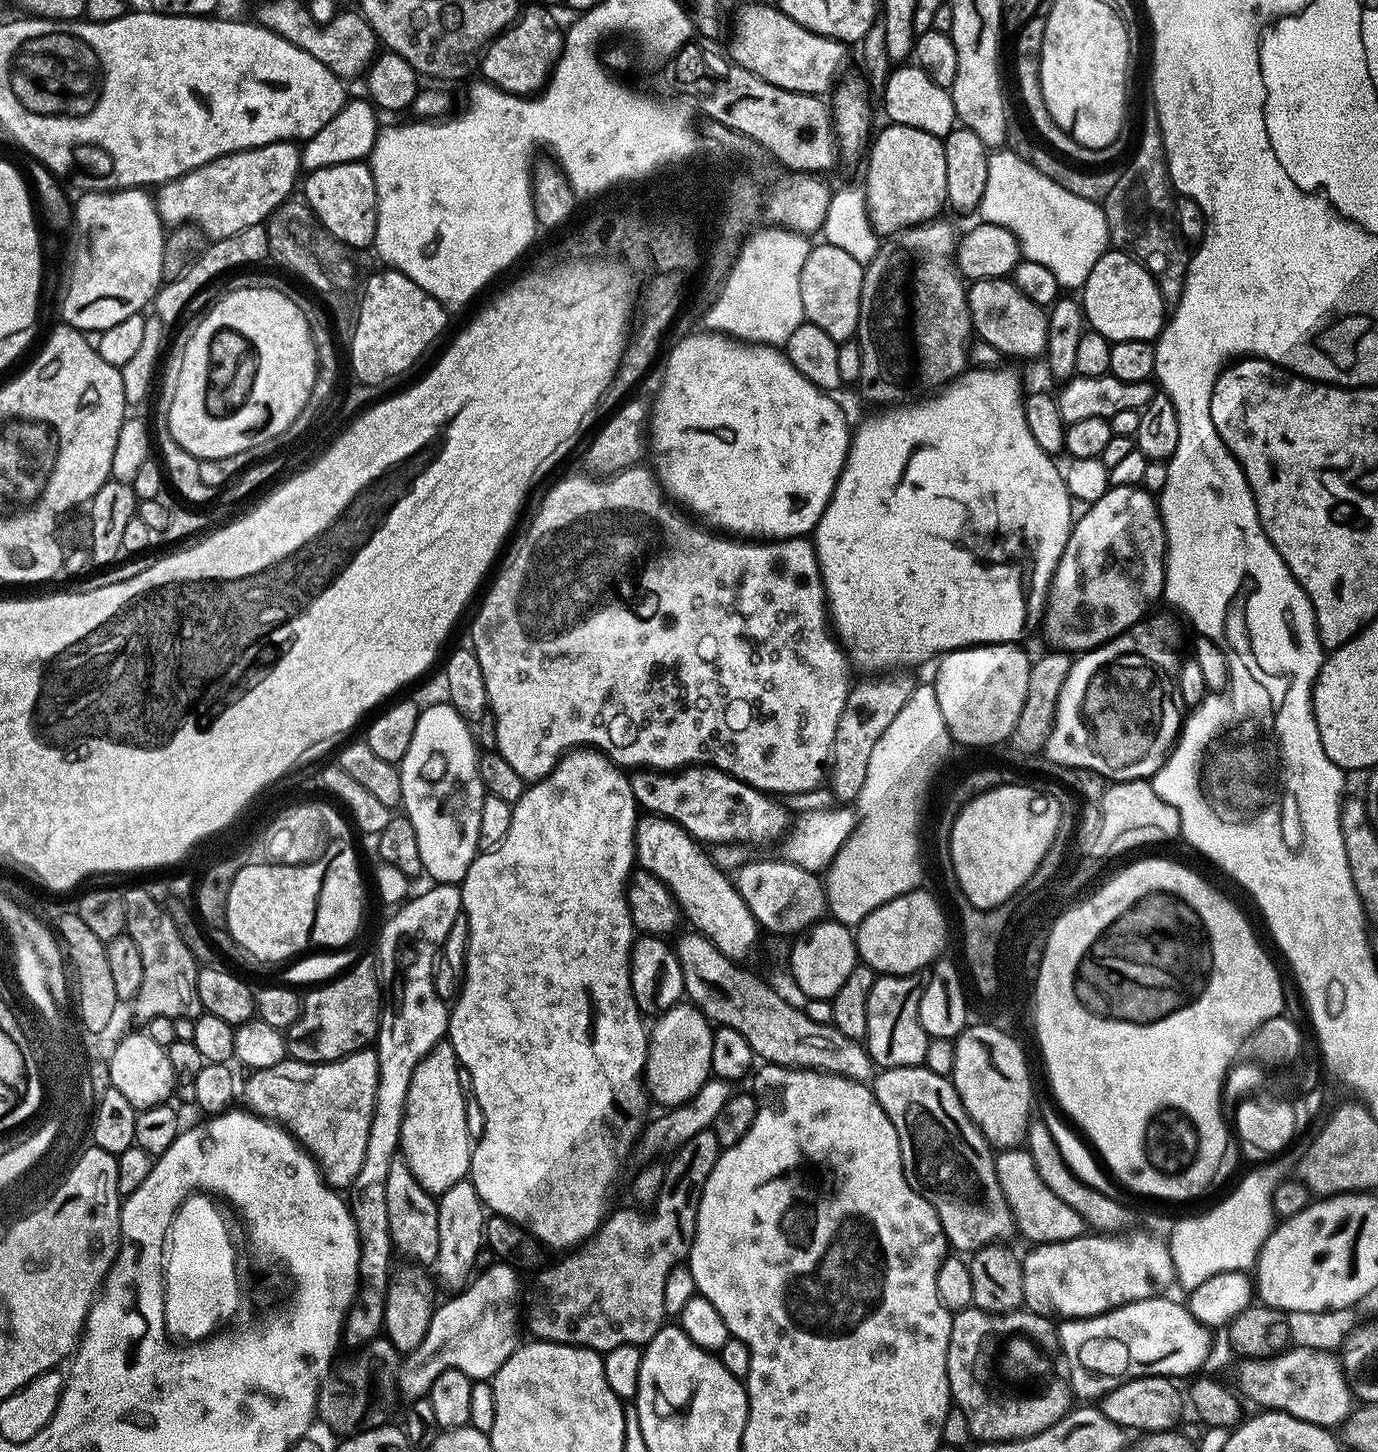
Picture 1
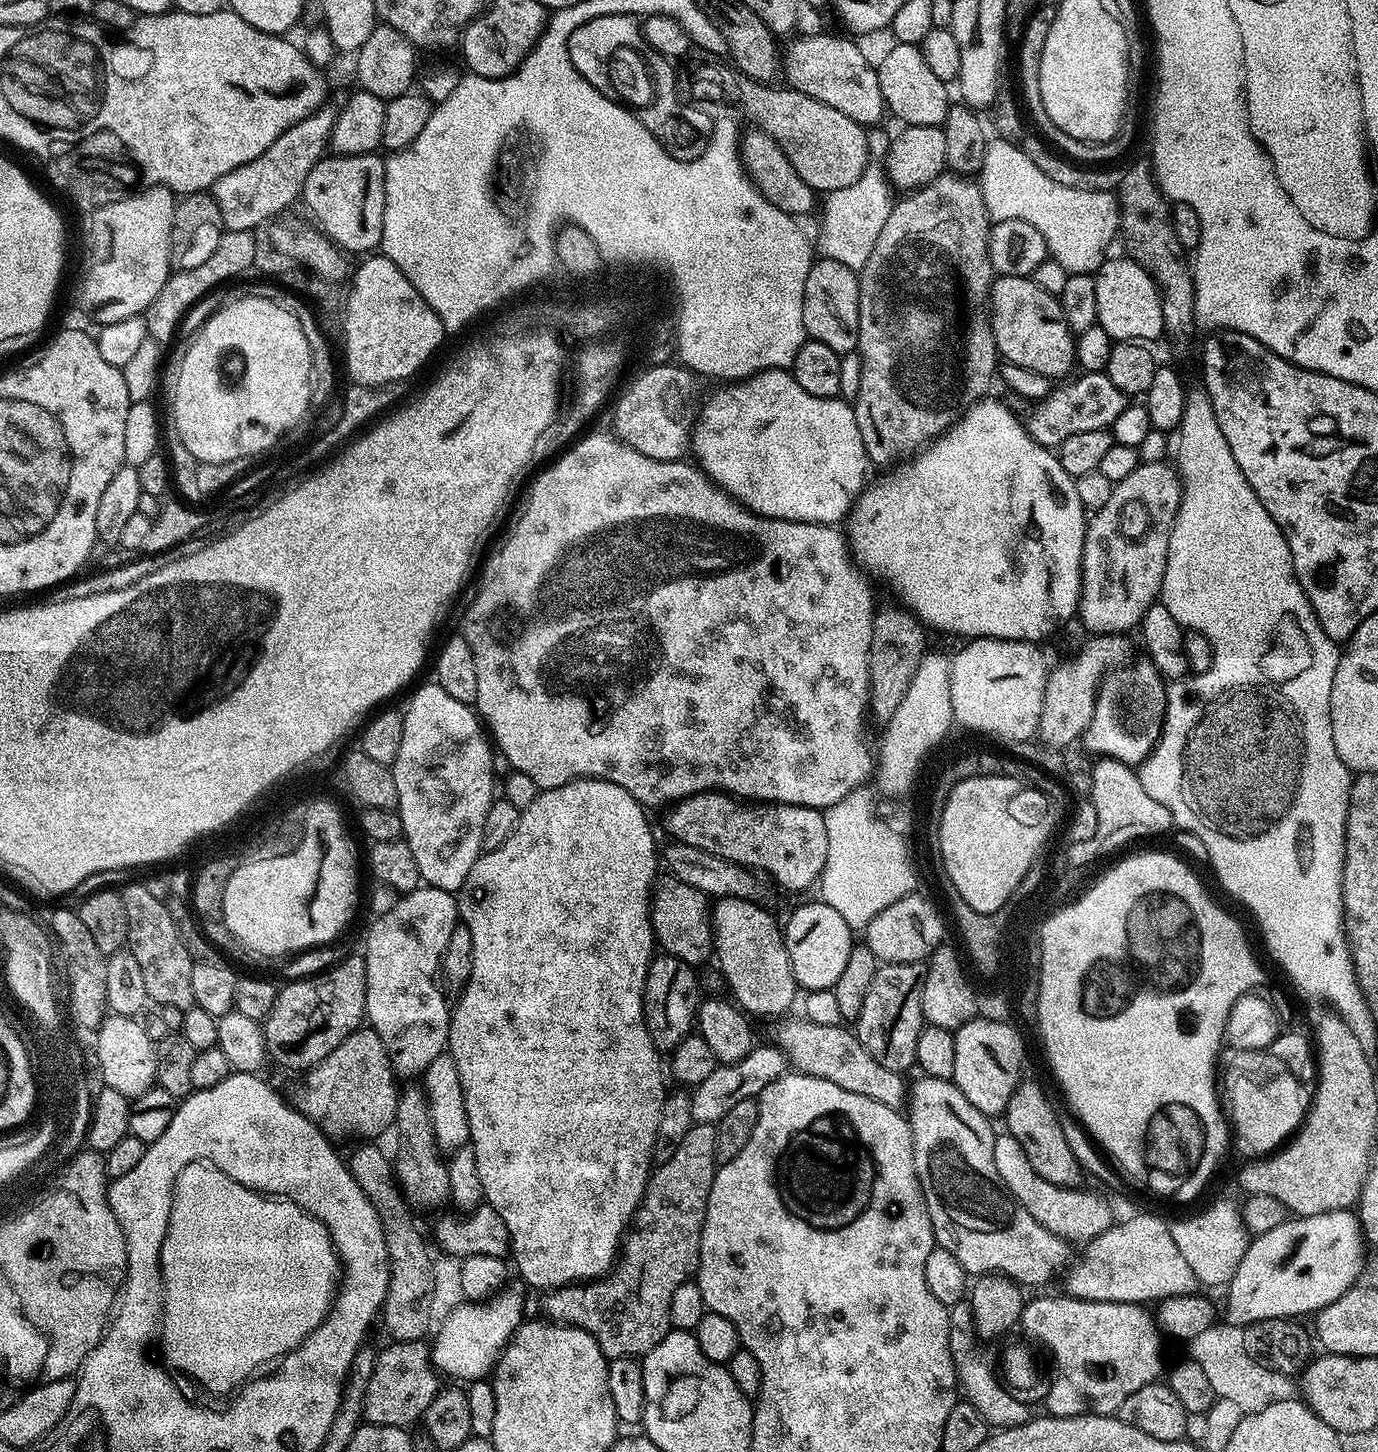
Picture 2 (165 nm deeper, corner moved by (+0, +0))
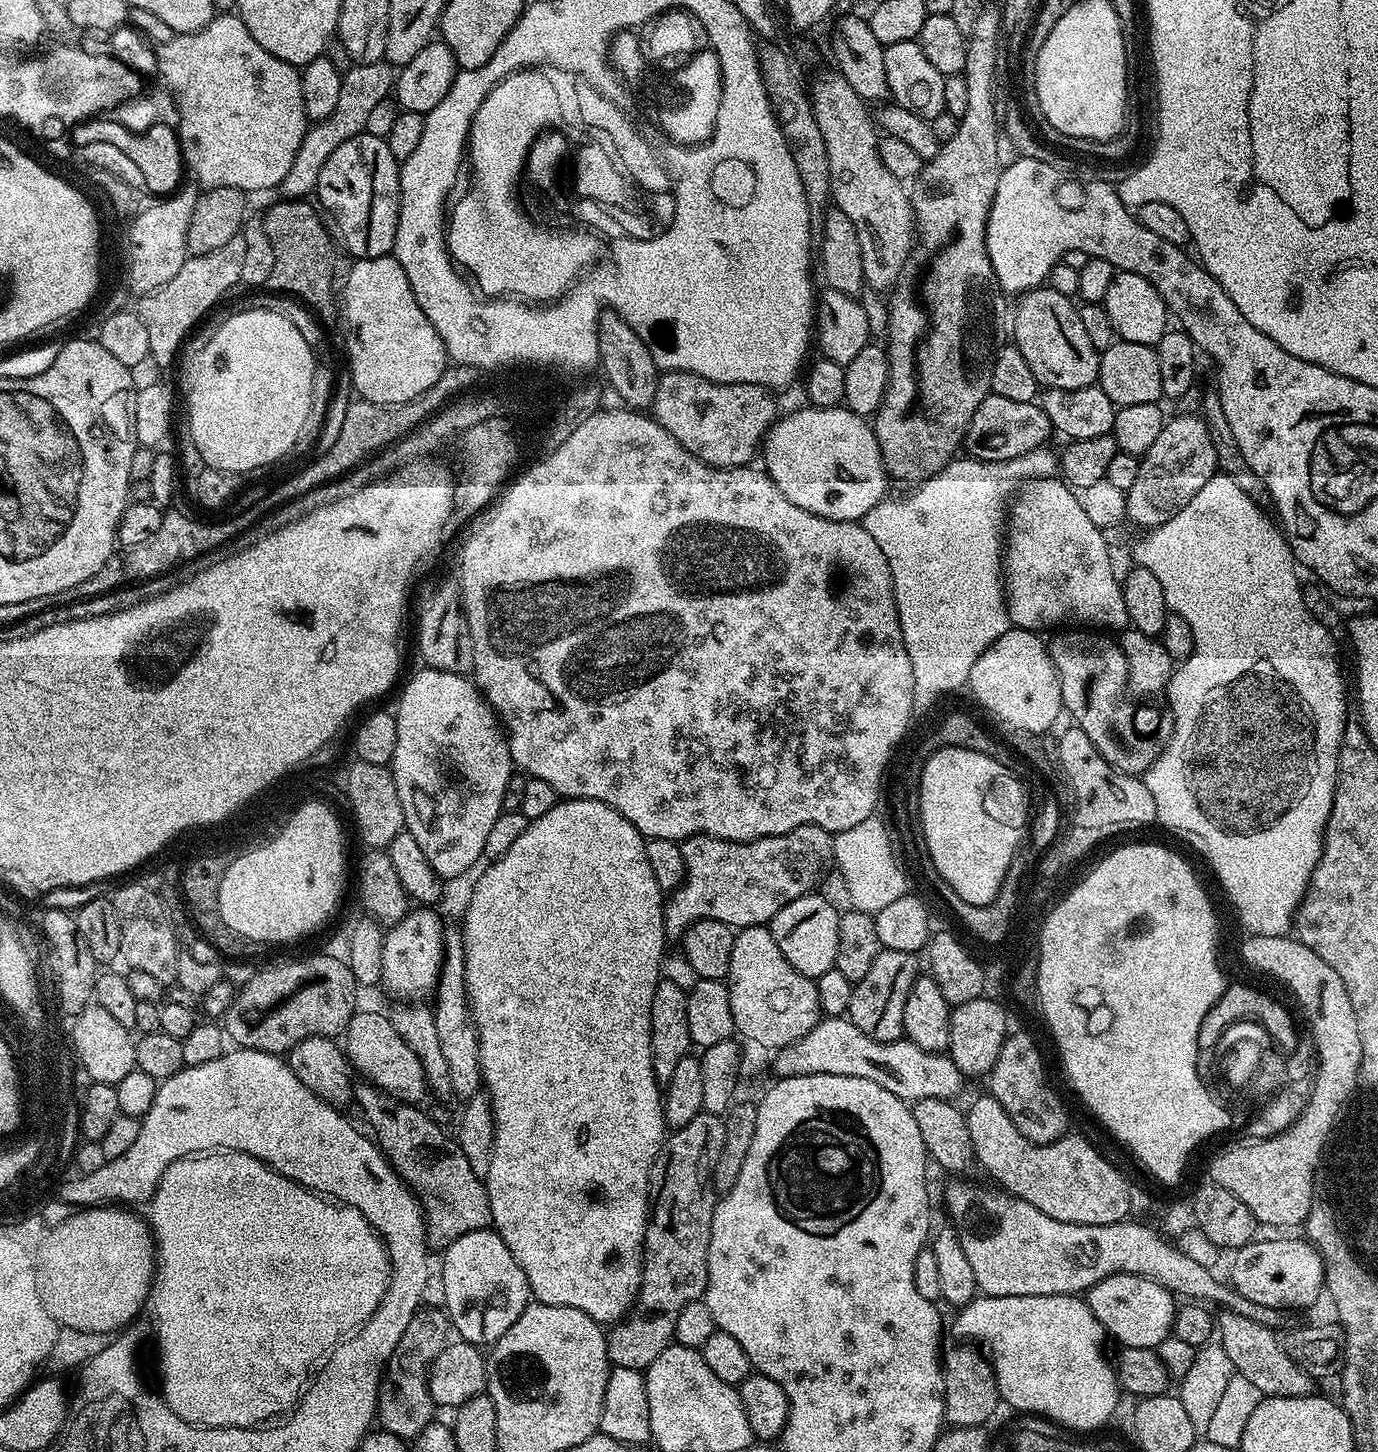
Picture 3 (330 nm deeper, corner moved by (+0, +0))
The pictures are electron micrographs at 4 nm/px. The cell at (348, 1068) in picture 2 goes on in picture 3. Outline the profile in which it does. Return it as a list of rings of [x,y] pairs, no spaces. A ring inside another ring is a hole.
[[[358,1010],[350,1018],[348,1031],[343,1033],[342,1047],[347,1055],[348,1063],[353,1069],[361,1072],[367,1083],[381,1088],[383,1092],[393,1096],[402,1104],[421,1103],[424,1092],[429,1091],[428,1083],[422,1070],[422,1062],[418,1062],[418,1054],[406,1046],[402,1034],[394,1030],[390,1018],[383,1011],[364,1012]]]

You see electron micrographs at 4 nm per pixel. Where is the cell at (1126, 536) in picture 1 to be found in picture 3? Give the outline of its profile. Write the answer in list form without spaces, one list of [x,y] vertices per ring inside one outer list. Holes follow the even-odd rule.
[[[1176,414],[1165,419],[1162,434],[1158,434],[1139,461],[1138,478],[1134,478],[1134,486],[1126,493],[1126,520],[1129,525],[1137,524],[1140,530],[1157,528],[1178,514],[1178,510],[1182,510],[1182,506],[1186,506],[1186,502],[1190,502],[1190,498],[1218,472],[1210,430],[1199,415]]]

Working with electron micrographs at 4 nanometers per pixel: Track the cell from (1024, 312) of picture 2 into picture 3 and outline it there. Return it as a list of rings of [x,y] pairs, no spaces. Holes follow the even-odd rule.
[[[1047,286],[1032,288],[1023,293],[1016,304],[1016,313],[1010,316],[1011,339],[1016,348],[1022,350],[1022,358],[1026,358],[1026,363],[1030,370],[1034,370],[1034,378],[1037,385],[1044,388],[1057,388],[1058,390],[1078,390],[1079,388],[1091,388],[1097,383],[1100,375],[1100,352],[1090,342],[1090,337],[1082,327],[1080,309],[1069,297],[1058,294],[1058,290]]]

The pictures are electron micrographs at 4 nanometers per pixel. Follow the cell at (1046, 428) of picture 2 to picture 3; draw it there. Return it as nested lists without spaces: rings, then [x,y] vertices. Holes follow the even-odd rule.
[[[990,394],[980,403],[978,410],[974,410],[974,418],[970,418],[970,426],[966,437],[967,455],[973,460],[1013,460],[1019,456],[1024,456],[1028,452],[1033,452],[1036,448],[1043,448],[1049,442],[1048,435],[1053,435],[1054,429],[1050,418],[1036,402],[1013,402],[1011,398],[1002,398],[995,394]]]

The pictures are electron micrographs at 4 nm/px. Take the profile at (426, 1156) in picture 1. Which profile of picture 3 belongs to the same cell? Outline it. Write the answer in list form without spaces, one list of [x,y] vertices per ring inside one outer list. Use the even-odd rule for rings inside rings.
[[[449,931],[444,937],[444,965],[440,968],[440,981],[436,983],[434,993],[434,1026],[438,1026],[438,1039],[442,1055],[450,1066],[450,1086],[452,1095],[463,1102],[471,1098],[475,1092],[481,1091],[480,1078],[480,1036],[476,1033],[476,1023],[472,1021],[472,1013],[468,1002],[468,993],[464,991],[464,937],[459,931]]]

